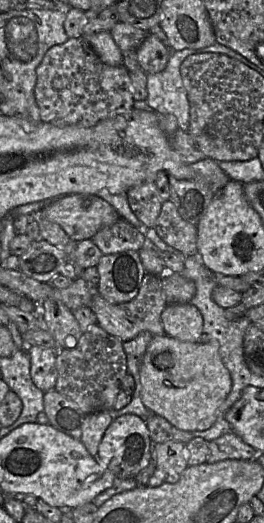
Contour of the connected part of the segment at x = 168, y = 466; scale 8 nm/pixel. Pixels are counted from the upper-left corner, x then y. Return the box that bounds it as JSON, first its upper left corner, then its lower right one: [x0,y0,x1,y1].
[148,441,189,487]

